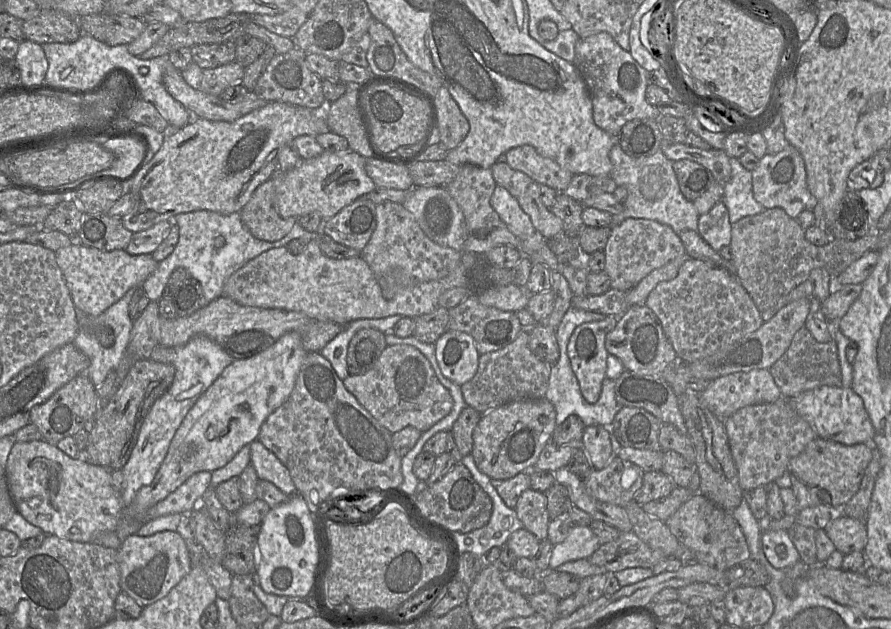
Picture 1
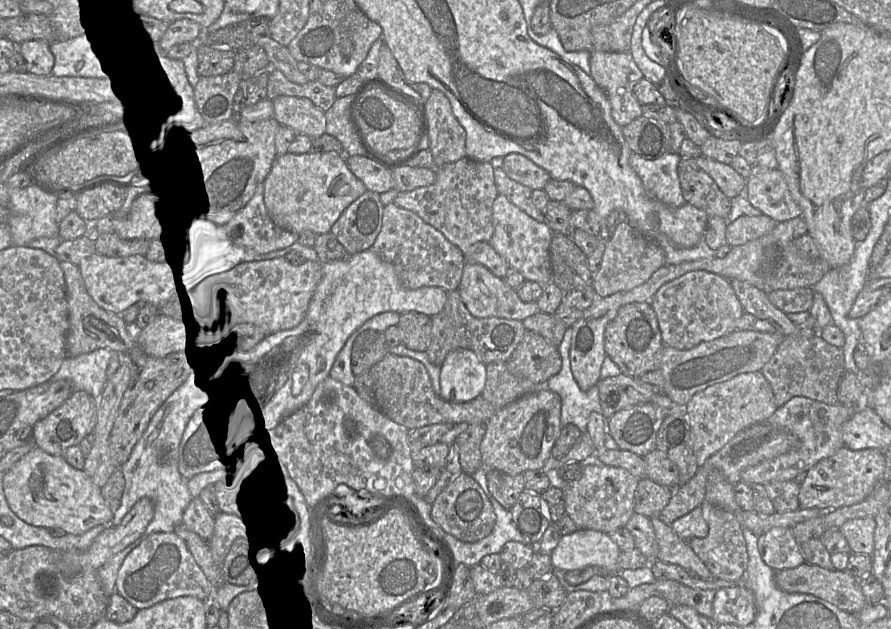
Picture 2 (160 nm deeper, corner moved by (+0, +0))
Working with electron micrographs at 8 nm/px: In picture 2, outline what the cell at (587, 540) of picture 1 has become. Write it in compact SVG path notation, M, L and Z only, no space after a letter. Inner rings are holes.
M578 529L562 536L550 557L555 571L569 572L587 566L599 566L608 573L616 573L620 553L620 548L608 534Z

